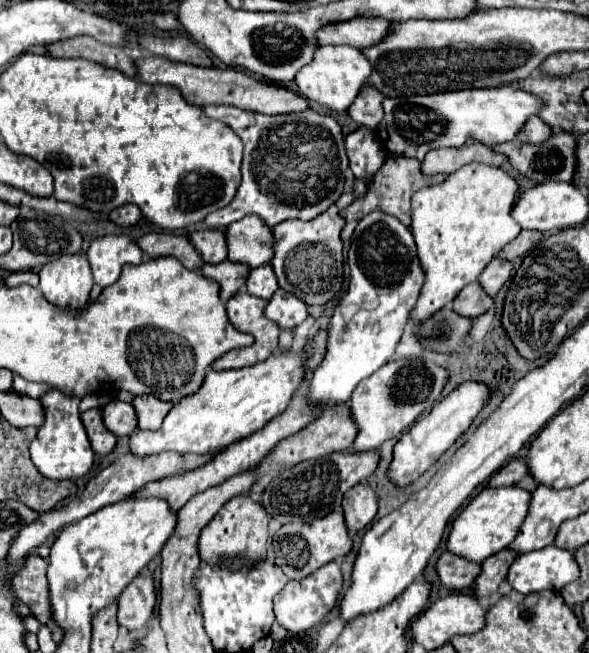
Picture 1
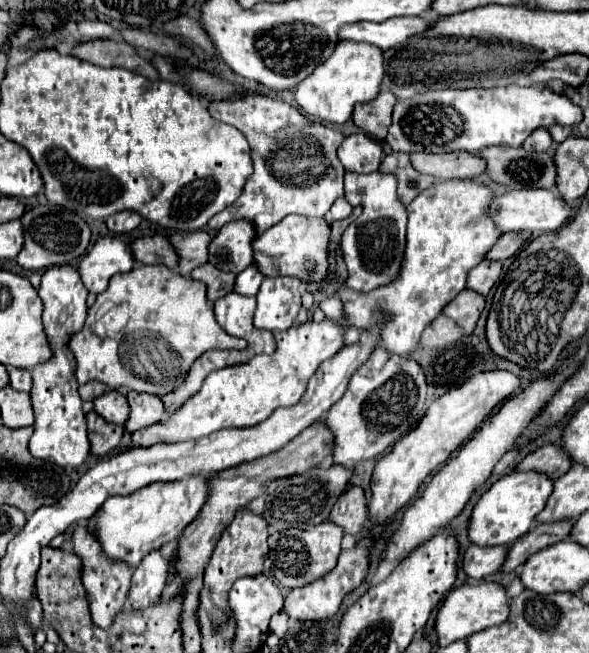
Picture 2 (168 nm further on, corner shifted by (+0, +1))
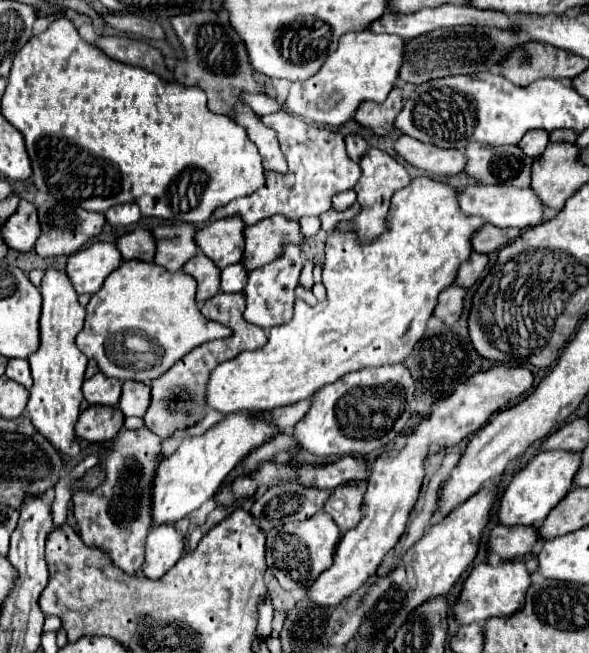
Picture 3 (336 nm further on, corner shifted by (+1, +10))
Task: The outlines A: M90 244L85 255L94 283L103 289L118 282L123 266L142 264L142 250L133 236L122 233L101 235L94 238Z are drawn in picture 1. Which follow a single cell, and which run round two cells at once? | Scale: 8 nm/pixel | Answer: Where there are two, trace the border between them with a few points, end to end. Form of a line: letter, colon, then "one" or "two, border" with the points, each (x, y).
A: one

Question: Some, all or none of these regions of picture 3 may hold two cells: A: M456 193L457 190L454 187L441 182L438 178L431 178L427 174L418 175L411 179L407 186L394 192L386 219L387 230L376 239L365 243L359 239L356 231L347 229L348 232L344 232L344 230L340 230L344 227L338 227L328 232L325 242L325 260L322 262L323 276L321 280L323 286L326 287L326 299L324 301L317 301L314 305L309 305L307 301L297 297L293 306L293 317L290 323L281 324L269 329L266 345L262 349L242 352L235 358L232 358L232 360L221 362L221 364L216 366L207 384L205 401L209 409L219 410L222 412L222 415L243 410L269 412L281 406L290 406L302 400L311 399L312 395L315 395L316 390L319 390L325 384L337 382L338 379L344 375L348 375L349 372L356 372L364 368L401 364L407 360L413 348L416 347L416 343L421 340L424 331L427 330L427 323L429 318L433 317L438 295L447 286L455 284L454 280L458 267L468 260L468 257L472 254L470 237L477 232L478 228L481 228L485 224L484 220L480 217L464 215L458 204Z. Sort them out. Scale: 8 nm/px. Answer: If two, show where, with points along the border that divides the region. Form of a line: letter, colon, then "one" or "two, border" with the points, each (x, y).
A: one

